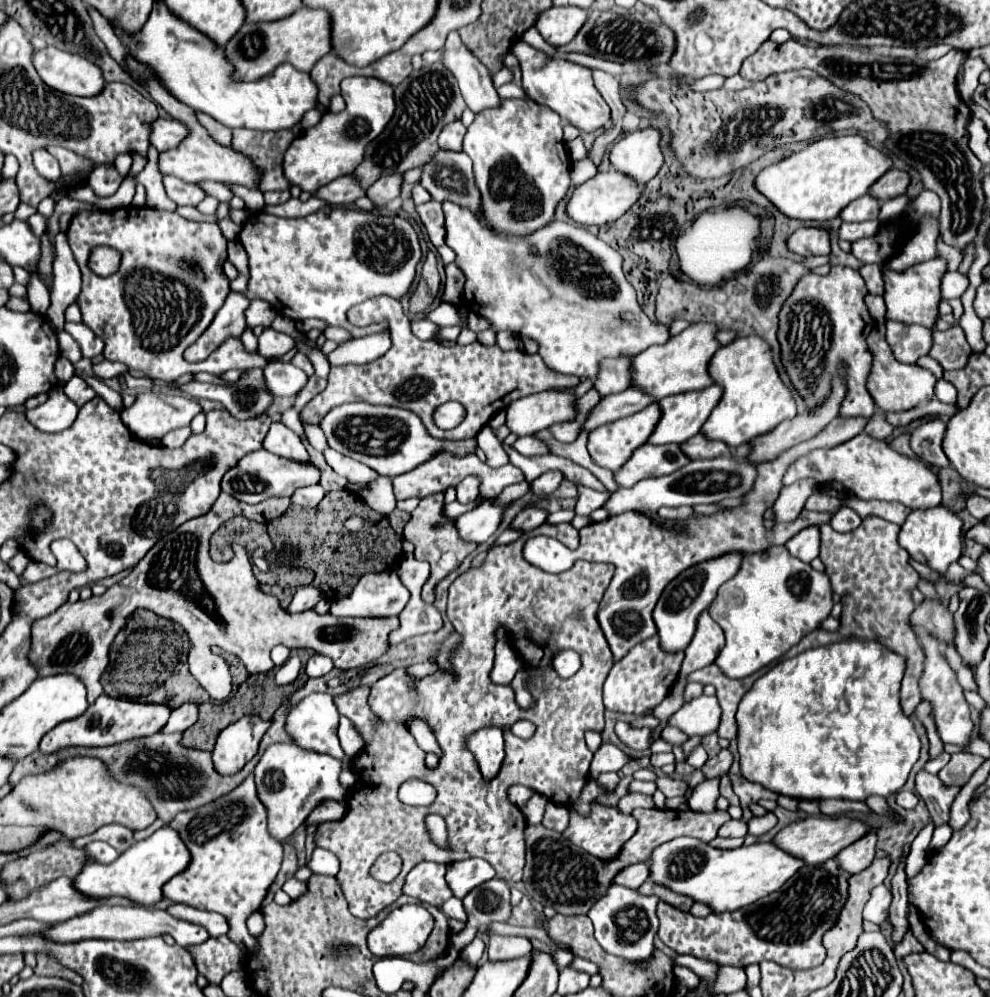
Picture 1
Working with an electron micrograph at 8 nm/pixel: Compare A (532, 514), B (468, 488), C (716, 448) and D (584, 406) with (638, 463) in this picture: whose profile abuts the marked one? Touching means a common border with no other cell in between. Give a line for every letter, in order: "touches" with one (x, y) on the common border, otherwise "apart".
A: apart
B: apart
C: touches (683, 453)
D: apart

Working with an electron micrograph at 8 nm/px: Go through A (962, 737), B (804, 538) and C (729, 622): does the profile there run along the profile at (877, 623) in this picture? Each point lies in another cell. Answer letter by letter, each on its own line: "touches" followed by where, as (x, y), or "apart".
A: touches (923, 663)
B: touches (820, 540)
C: touches (803, 637)

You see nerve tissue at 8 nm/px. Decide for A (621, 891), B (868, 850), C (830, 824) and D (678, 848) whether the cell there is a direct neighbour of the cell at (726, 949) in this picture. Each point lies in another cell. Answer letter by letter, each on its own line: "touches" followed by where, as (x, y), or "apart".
A: touches (657, 917)
B: touches (840, 867)
C: touches (820, 863)
D: touches (761, 897)

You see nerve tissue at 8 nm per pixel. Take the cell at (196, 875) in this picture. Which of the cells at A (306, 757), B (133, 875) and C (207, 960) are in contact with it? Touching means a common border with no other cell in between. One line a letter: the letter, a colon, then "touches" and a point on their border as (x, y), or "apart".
A: touches (265, 811)
B: touches (187, 864)
C: touches (237, 943)

